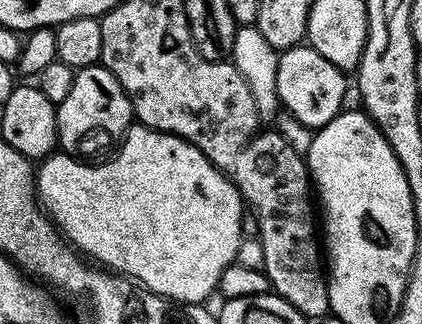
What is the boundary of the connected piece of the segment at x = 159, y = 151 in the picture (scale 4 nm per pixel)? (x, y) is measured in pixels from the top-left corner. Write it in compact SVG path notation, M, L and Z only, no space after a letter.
M137 123L125 134L117 151L118 153L110 161L105 161L102 165L84 165L81 162L84 160L78 159L65 151L57 151L44 158L35 169L37 199L41 203L43 212L53 220L62 237L90 262L114 273L120 273L122 277L128 277L153 293L158 293L161 297L182 305L200 305L208 302L208 297L217 293L217 284L223 275L223 271L228 265L234 264L238 254L240 254L240 245L243 240L243 233L241 233L241 209L243 213L241 193L229 182L228 177L224 177L205 158L203 151L196 149L192 143L186 141L183 137L176 137L170 133L159 133L155 129L149 129L147 126Z

